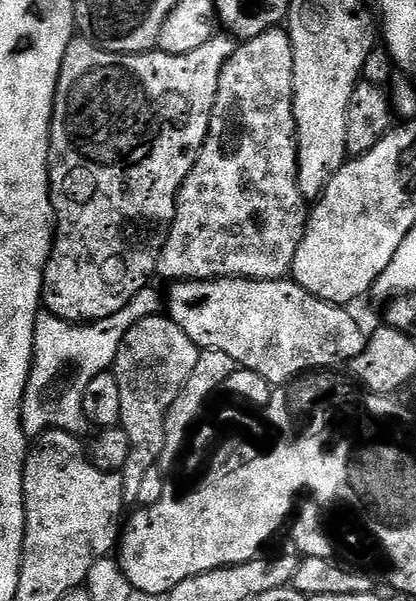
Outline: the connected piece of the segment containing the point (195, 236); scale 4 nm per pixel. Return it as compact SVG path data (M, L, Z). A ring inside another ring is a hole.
M281 27L269 28L267 32L260 34L256 38L241 41L241 43L235 47L232 58L228 58L224 70L220 70L220 82L216 90L216 100L212 106L208 134L206 135L205 142L202 144L202 149L198 152L198 160L192 166L188 178L184 178L182 189L178 192L178 205L174 211L174 221L170 227L170 233L166 239L166 244L162 248L162 253L158 259L157 275L159 277L163 276L166 282L177 282L180 280L281 280L290 276L290 267L296 258L296 250L300 246L300 242L306 233L307 219L308 201L305 196L300 194L300 190L298 189L298 138L294 135L294 63L292 62L292 42L290 41L289 31L283 30Z

